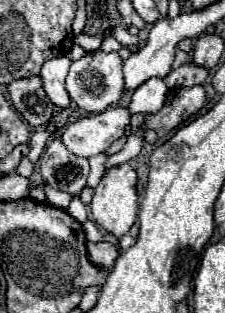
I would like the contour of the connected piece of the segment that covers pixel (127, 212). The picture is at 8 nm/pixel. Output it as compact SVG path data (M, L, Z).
M123 163L109 169L93 191L93 201L89 205L93 221L117 239L127 235L137 219L135 183L137 173L131 169L131 165Z

